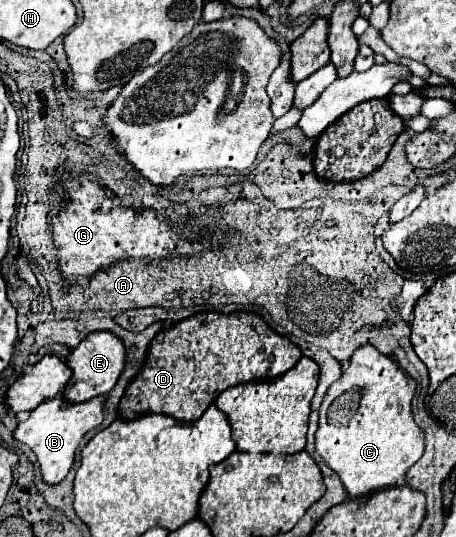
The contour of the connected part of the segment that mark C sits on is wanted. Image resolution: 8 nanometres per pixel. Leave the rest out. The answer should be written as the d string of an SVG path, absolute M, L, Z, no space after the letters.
M363 344L353 352L349 368L327 390L323 404L319 408L315 450L327 462L327 466L337 472L351 500L371 494L373 490L383 490L387 486L403 484L407 470L421 458L425 448L425 438L423 438L423 430L415 424L411 414L411 400L415 388L417 388L415 380L393 358L379 354L379 350L371 344Z

